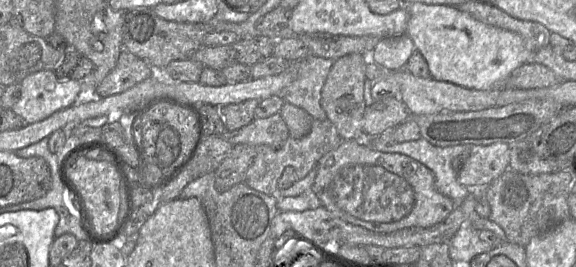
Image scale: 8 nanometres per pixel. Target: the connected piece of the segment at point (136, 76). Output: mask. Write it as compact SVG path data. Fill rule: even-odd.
M122 49L115 67L95 86L94 95L104 98L122 93L149 78L153 69L141 58Z

